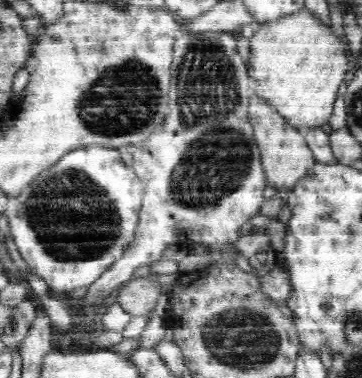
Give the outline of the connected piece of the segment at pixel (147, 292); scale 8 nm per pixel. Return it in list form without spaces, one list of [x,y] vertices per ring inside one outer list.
[[[153,276],[134,277],[126,281],[112,299],[130,315],[143,316],[154,310],[162,290],[161,284]]]

